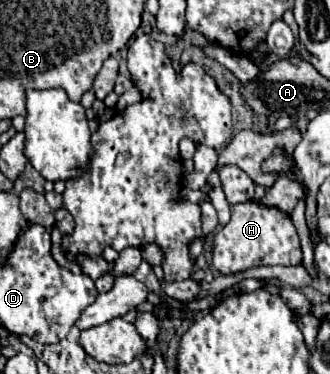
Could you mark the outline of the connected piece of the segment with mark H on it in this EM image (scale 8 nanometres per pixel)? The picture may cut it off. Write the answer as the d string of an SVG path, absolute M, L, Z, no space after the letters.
M254 201L232 205L232 219L214 237L214 269L220 273L240 273L260 265L300 265L302 251L298 233L290 217L278 209L262 207Z

